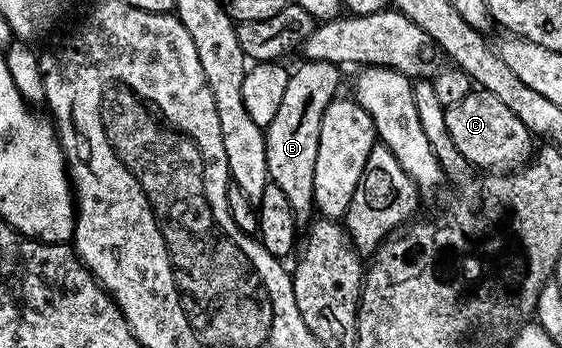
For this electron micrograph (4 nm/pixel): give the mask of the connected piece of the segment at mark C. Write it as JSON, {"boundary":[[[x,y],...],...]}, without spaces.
{"boundary":[[[472,89],[471,94],[461,100],[461,104],[447,107],[445,128],[449,128],[449,136],[453,136],[457,152],[461,152],[465,160],[483,172],[518,170],[533,154],[531,131],[525,128],[525,124],[521,124],[521,120],[517,120],[517,116],[513,116],[502,100],[497,100],[497,96],[488,90]]]}

